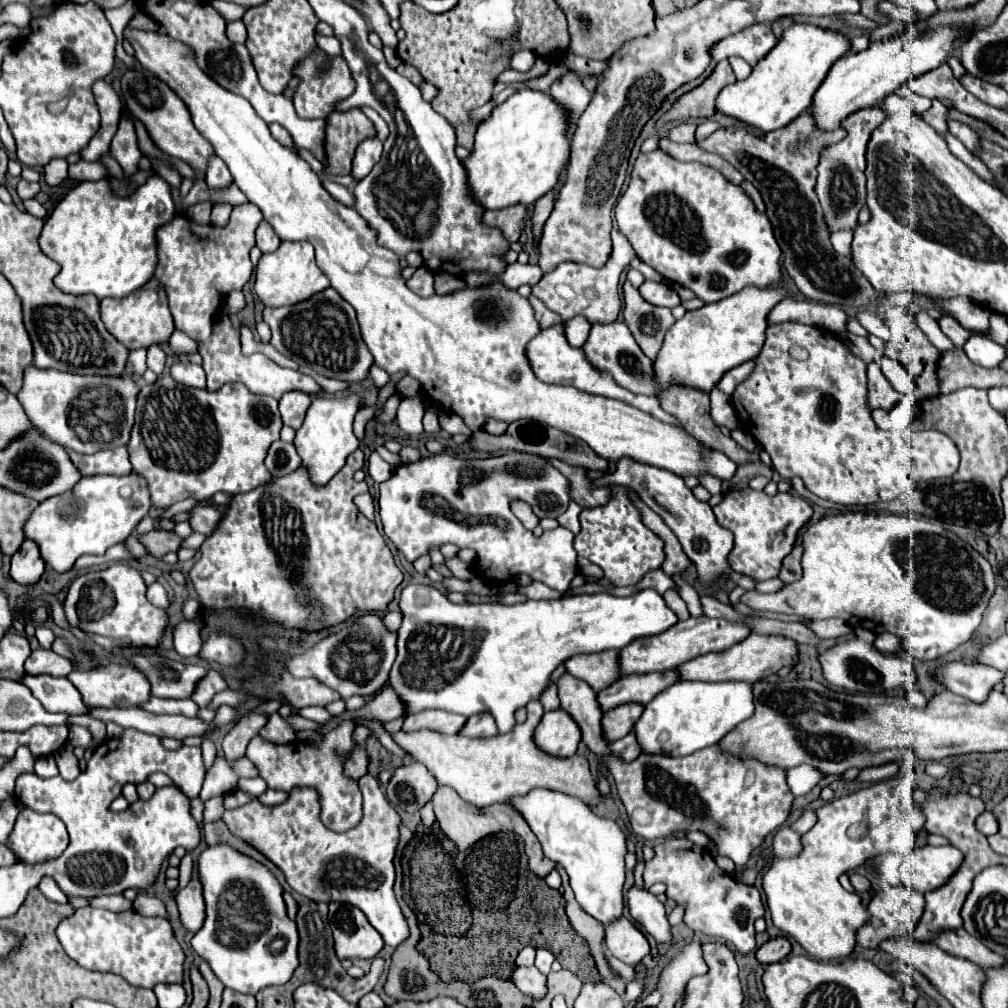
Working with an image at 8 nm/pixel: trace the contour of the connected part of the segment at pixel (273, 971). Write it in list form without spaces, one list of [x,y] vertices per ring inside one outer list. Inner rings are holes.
[[[229,845],[207,847],[197,863],[207,903],[207,919],[191,939],[195,953],[203,957],[211,965],[213,973],[221,979],[221,983],[233,991],[257,995],[265,987],[285,985],[291,979],[293,971],[299,967],[299,953],[297,953],[299,933],[295,921],[287,917],[285,901],[281,897],[283,889],[279,881],[265,865],[237,853]]]

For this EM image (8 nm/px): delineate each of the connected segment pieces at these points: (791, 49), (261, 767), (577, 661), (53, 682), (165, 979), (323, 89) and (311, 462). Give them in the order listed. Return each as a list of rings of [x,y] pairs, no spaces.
[[[811,23],[791,25],[781,35],[777,45],[753,67],[747,79],[735,81],[719,93],[715,107],[725,115],[763,129],[765,133],[781,129],[809,107],[815,91],[823,83],[833,63],[849,49],[851,41],[839,31],[823,29]]]
[[[343,721],[333,731],[329,731],[319,747],[313,747],[303,741],[295,741],[289,745],[275,745],[259,735],[253,737],[247,745],[247,757],[255,763],[259,777],[265,779],[269,789],[291,791],[293,787],[313,787],[321,795],[321,819],[333,831],[347,831],[353,829],[361,817],[361,791],[357,781],[343,775],[343,757],[355,747],[351,733],[355,725],[351,721]]]
[[[601,651],[597,655],[577,655],[565,661],[565,669],[577,679],[587,681],[595,691],[609,687],[621,677],[619,651]]]
[[[27,675],[23,683],[33,691],[33,695],[45,705],[47,711],[61,711],[61,713],[67,713],[67,715],[85,715],[85,713],[87,713],[87,707],[85,707],[85,703],[81,701],[81,693],[69,683],[67,677]]]
[[[79,907],[57,925],[55,933],[65,953],[89,971],[109,971],[121,975],[133,987],[145,989],[153,989],[157,983],[183,983],[185,953],[167,919],[143,917],[133,909],[113,913]]]
[[[313,49],[303,61],[299,61],[293,67],[293,77],[299,79],[299,85],[293,93],[293,105],[301,119],[325,119],[331,111],[335,111],[335,105],[355,91],[355,81],[351,77],[351,71],[341,57],[331,57],[321,49]]]
[[[347,393],[343,397],[329,397],[329,395],[313,397],[305,423],[297,431],[295,447],[303,459],[303,465],[309,469],[311,481],[315,485],[329,483],[331,477],[345,465],[347,455],[351,455],[359,447],[359,441],[353,435],[353,419],[355,413],[359,411],[359,405],[361,399],[357,393]]]

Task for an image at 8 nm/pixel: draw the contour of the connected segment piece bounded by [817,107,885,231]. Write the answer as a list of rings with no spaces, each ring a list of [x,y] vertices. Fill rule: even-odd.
[[[879,107],[859,109],[853,115],[845,117],[841,127],[847,131],[847,135],[825,147],[821,151],[819,159],[819,177],[817,177],[817,195],[821,199],[821,207],[825,211],[825,221],[829,223],[831,231],[837,229],[853,229],[857,225],[857,213],[865,205],[865,149],[871,137],[871,131],[881,125],[885,119],[885,113]]]

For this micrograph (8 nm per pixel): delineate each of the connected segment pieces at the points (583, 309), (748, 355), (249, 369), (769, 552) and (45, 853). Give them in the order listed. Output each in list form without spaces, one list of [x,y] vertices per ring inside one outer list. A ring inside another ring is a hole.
[[[619,229],[611,231],[611,239],[613,239],[613,253],[611,253],[609,261],[605,263],[605,267],[595,269],[585,263],[573,263],[573,261],[559,263],[553,271],[545,273],[541,277],[541,281],[531,287],[531,295],[541,299],[563,321],[569,321],[577,315],[583,315],[589,323],[613,323],[619,315],[619,309],[621,309],[617,283],[619,283],[623,269],[633,259],[633,247],[625,239],[625,235],[621,235]]]
[[[749,285],[739,293],[705,305],[697,311],[687,311],[683,319],[667,331],[665,343],[655,359],[657,385],[663,389],[669,383],[683,383],[701,391],[711,391],[713,385],[739,363],[751,361],[759,355],[765,343],[771,309],[789,297],[783,287],[757,287]]]
[[[219,315],[213,321],[213,333],[205,343],[197,343],[197,351],[203,357],[203,369],[207,373],[207,389],[217,391],[225,383],[245,383],[251,393],[259,395],[269,395],[275,399],[281,399],[283,393],[287,391],[305,391],[309,395],[315,395],[321,391],[321,387],[309,377],[293,369],[283,369],[271,359],[267,359],[261,353],[255,353],[255,357],[245,357],[241,353],[241,343],[239,343],[239,331],[233,327],[231,319],[227,315]]]
[[[751,487],[735,489],[723,495],[723,501],[713,507],[717,523],[735,535],[735,547],[727,561],[733,571],[753,577],[755,581],[773,579],[779,575],[781,561],[791,553],[799,531],[813,515],[811,505],[791,493],[777,493],[773,497]]]
[[[23,809],[9,837],[9,849],[21,863],[41,863],[59,857],[67,847],[67,829],[55,815]]]

